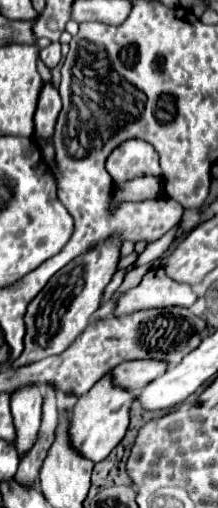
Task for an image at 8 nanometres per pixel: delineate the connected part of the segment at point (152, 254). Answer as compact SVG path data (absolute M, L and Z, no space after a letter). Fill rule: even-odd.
M178 225L174 226L174 228L169 230L156 242L149 244L145 248L145 250L138 256L133 266L138 267L160 259L170 247L174 239L174 234L176 233L176 230L178 230Z

